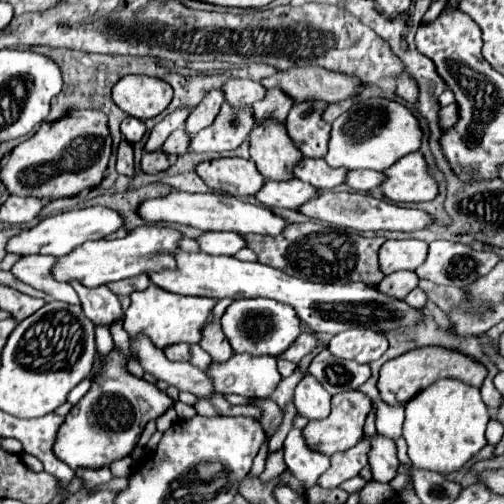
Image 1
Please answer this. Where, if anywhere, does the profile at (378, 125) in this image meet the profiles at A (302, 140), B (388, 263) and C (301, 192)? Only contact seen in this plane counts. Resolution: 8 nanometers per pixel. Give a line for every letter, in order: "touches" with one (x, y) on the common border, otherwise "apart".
A: touches (328, 141)
B: apart
C: apart

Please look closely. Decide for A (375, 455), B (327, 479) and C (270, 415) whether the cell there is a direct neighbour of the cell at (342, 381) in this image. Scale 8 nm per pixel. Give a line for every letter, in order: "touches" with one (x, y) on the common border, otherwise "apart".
A: apart
B: apart
C: apart

